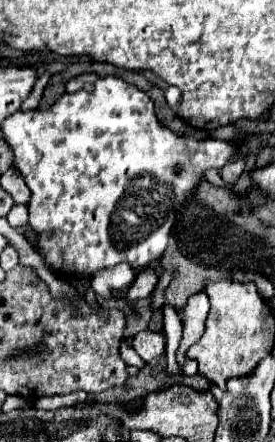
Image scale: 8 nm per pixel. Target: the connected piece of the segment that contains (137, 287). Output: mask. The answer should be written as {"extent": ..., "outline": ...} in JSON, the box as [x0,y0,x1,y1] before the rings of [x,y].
{"extent":[126,271,158,305],"outline":[[[144,271],[144,273],[140,273],[140,275],[136,277],[136,281],[132,283],[132,287],[128,289],[128,293],[126,293],[128,305],[136,303],[138,299],[146,299],[146,297],[154,291],[156,281],[158,281],[158,275],[156,275],[154,271]]]}

